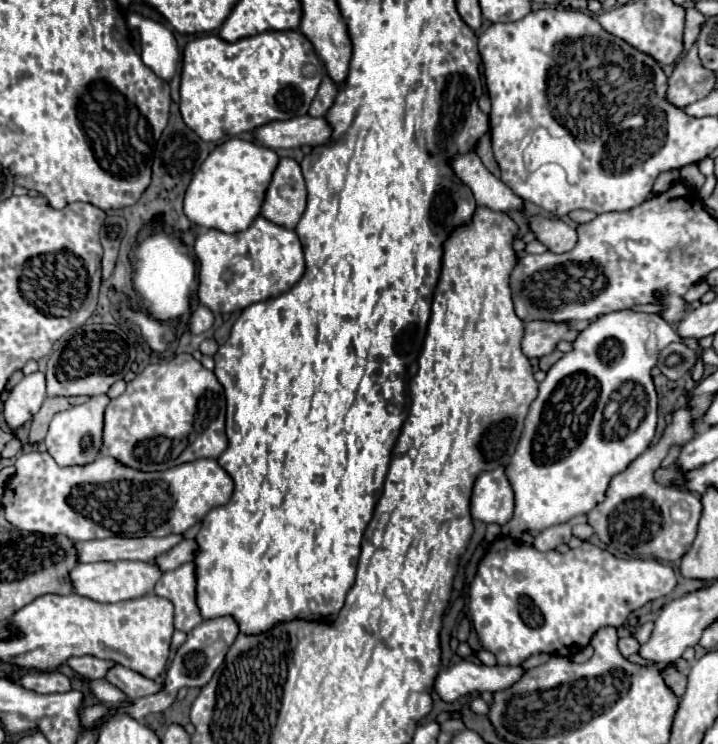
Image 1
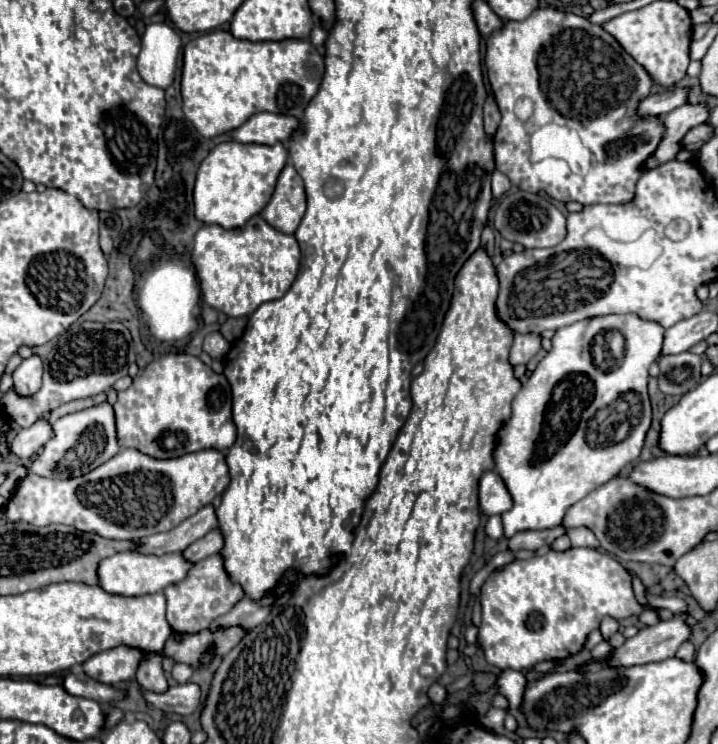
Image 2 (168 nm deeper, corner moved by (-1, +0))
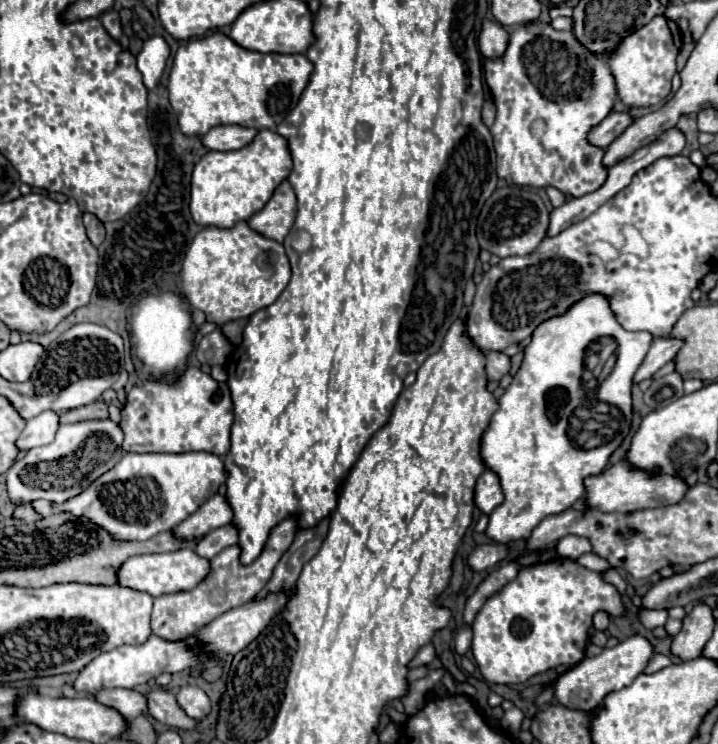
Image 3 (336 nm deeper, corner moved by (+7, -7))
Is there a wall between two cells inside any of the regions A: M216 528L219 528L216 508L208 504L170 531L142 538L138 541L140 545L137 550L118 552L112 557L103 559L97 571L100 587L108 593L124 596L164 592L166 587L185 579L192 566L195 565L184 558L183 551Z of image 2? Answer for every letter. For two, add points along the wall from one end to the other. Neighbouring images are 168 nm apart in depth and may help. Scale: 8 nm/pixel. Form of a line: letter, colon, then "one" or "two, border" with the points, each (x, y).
A: two, border (136, 550), (148, 554), (182, 552)

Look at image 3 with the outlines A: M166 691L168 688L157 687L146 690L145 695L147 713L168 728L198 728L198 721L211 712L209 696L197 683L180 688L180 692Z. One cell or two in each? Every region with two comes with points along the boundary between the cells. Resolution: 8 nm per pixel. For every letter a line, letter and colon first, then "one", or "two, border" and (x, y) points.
A: two, border (174, 692), (176, 703), (190, 717), (197, 721)

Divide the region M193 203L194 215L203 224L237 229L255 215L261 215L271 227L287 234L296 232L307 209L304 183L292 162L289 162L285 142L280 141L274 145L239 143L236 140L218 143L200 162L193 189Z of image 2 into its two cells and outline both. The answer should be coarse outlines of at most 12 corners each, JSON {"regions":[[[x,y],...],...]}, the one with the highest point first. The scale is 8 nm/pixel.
{"regions":[[[221,142],[200,162],[194,215],[243,227],[289,162],[285,142]],[[292,162],[278,176],[259,215],[293,234],[306,209],[304,183]]]}

